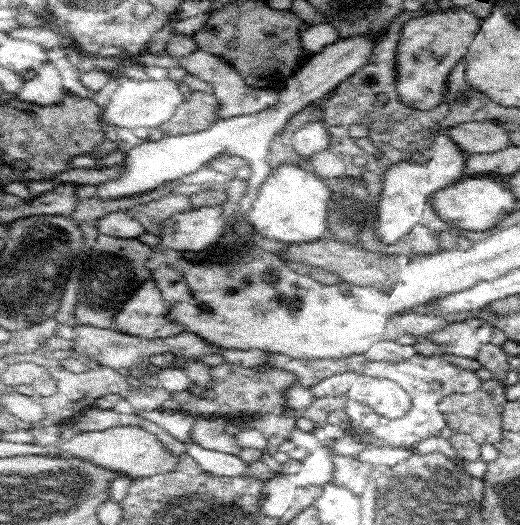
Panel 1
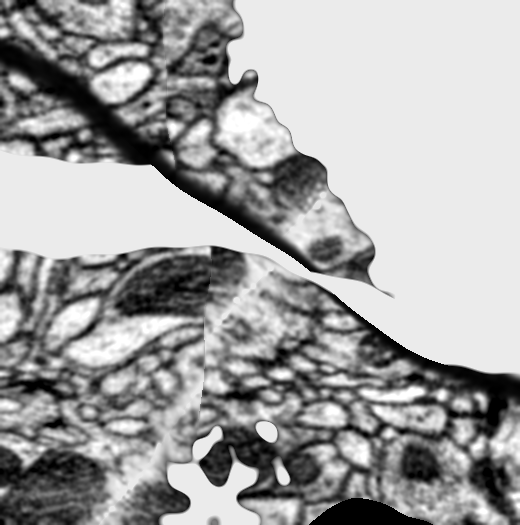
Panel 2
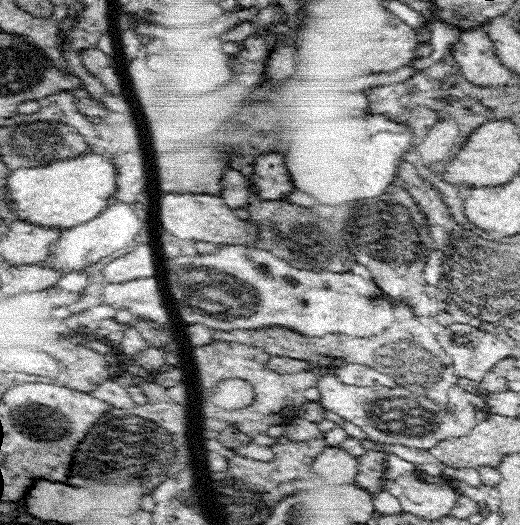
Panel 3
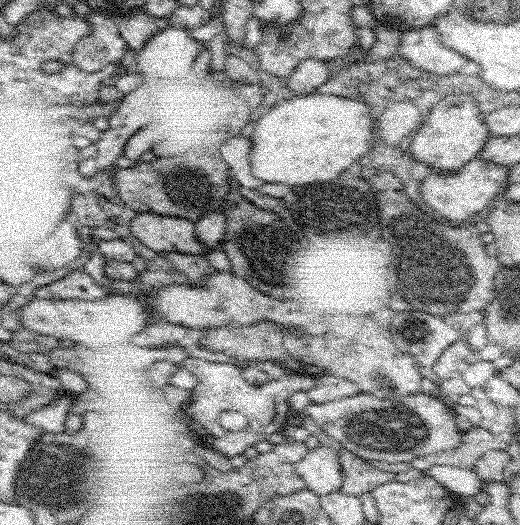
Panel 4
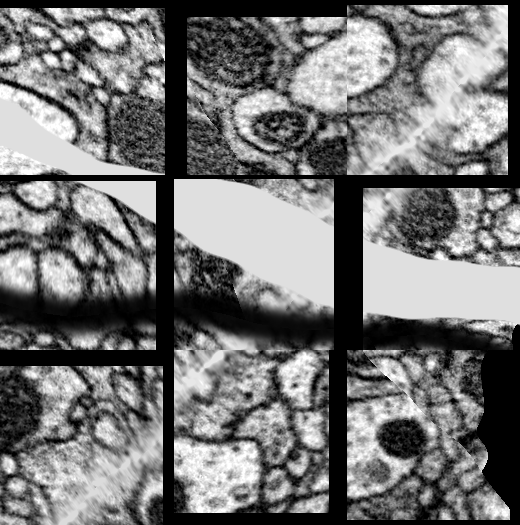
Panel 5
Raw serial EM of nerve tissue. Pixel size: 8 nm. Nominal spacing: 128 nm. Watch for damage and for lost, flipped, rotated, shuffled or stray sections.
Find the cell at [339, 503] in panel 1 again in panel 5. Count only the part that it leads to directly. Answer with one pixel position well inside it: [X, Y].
[309, 426]

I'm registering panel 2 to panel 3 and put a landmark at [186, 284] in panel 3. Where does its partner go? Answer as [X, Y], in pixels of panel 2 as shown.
[166, 285]

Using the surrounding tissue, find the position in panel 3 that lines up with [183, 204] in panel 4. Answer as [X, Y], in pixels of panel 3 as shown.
[204, 190]

